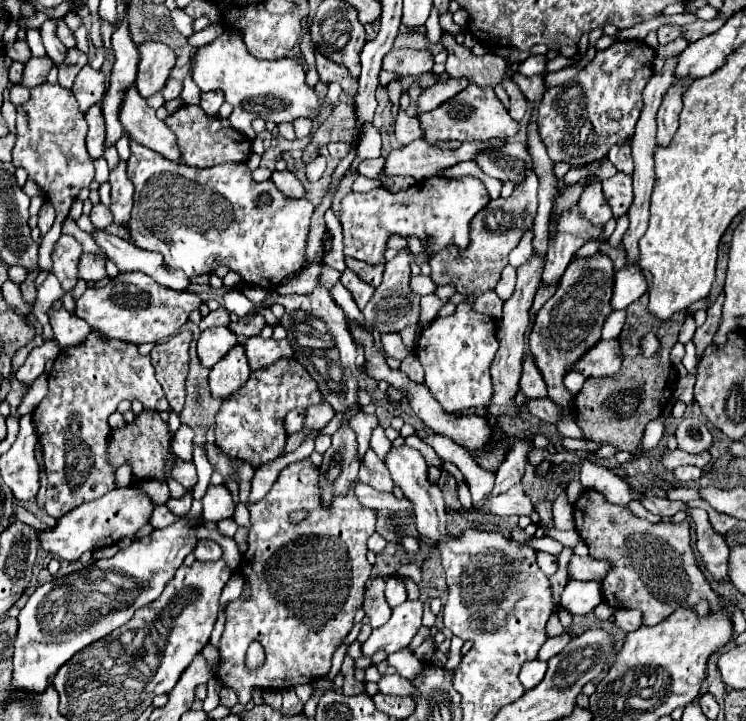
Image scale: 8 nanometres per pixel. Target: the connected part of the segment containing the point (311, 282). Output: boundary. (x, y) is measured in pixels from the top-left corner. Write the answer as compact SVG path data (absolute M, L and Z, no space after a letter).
M308 264L306 270L298 272L296 276L288 278L286 282L282 282L276 290L280 294L310 294L310 290L314 290L314 286L318 286L320 270L322 268L318 264Z

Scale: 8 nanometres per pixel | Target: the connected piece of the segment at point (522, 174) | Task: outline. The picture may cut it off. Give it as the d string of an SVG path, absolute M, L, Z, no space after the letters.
M506 142L502 148L490 148L480 152L476 164L486 176L492 176L500 182L512 182L514 186L526 180L526 172L534 170L534 160L526 144Z

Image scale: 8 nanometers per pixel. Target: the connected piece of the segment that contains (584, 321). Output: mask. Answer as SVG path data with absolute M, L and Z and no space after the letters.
M594 254L592 258L572 260L560 278L556 294L536 314L536 322L530 332L530 352L534 354L534 364L548 386L548 398L562 408L570 408L576 398L576 394L564 388L562 380L572 366L602 340L602 326L612 314L612 288L614 270L608 256Z

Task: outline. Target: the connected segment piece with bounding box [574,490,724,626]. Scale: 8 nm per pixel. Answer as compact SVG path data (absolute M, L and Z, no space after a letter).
M584 490L574 502L574 522L580 538L586 542L590 556L612 562L602 582L606 604L612 608L636 608L644 612L644 624L654 626L674 610L696 606L700 598L710 602L710 610L724 608L710 588L690 546L690 522L652 524L638 518L626 506L610 504L598 490Z

